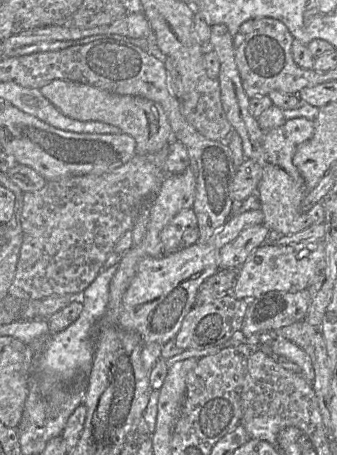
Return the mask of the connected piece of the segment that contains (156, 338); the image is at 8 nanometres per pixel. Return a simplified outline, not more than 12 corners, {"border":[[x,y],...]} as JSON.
{"border":[[261,209],[232,214],[206,244],[146,257],[119,323],[142,343],[174,339],[220,249]]}

